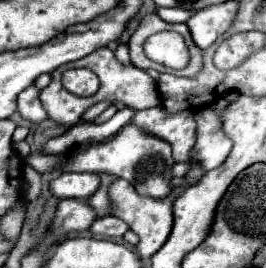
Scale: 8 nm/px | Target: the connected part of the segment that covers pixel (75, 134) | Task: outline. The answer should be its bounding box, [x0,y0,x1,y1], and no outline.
[44,106,135,154]

